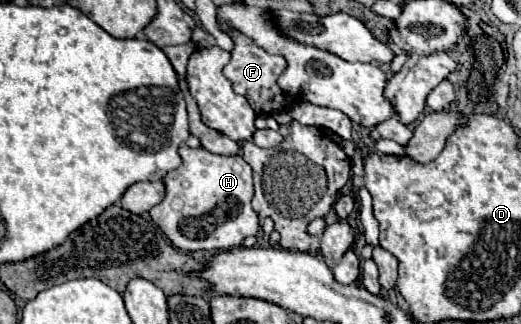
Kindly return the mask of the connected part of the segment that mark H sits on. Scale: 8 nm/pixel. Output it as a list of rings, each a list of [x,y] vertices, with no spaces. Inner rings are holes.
[[[186,144],[178,148],[178,154],[182,158],[182,164],[164,176],[166,196],[158,206],[150,210],[154,224],[162,228],[162,232],[172,240],[172,244],[186,252],[228,250],[234,246],[242,246],[242,242],[248,236],[256,236],[260,230],[260,224],[258,224],[258,214],[252,210],[252,204],[250,204],[254,196],[250,164],[240,154],[220,156],[204,148],[188,148]]]

